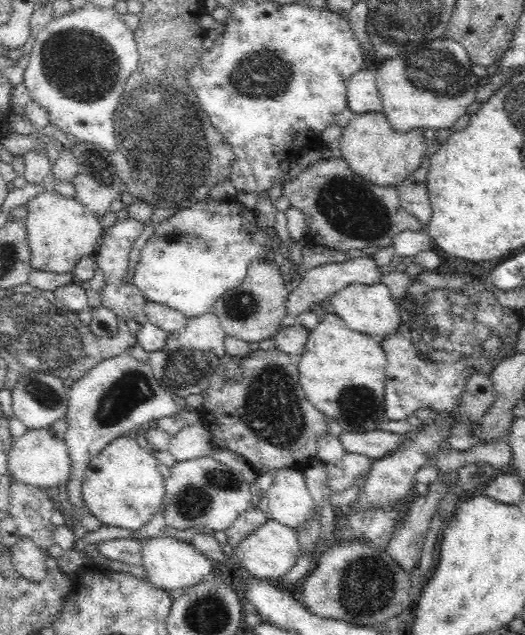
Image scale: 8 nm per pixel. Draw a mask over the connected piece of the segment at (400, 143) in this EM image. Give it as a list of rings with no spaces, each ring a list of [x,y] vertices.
[[[381,111],[355,114],[354,118],[342,127],[336,146],[349,170],[359,174],[363,180],[378,186],[399,185],[421,165],[421,158],[426,155],[428,141],[421,133],[420,129],[407,130],[405,133],[395,132]]]

